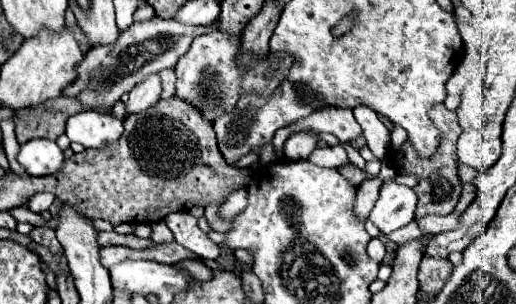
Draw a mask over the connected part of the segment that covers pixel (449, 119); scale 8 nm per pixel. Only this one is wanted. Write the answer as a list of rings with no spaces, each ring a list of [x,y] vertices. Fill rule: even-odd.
[[[440,104],[440,106],[430,108],[430,120],[442,132],[442,142],[440,142],[438,150],[434,152],[434,158],[418,158],[418,154],[414,154],[414,148],[410,146],[410,142],[404,142],[398,150],[392,152],[392,156],[388,156],[388,162],[394,166],[394,170],[398,174],[412,174],[418,178],[418,184],[414,186],[414,192],[418,196],[416,218],[426,216],[426,214],[440,214],[440,216],[450,214],[462,192],[462,184],[458,178],[458,158],[456,158],[456,140],[462,134],[462,130],[458,126],[458,116],[456,116],[456,112],[452,112],[444,104]]]

